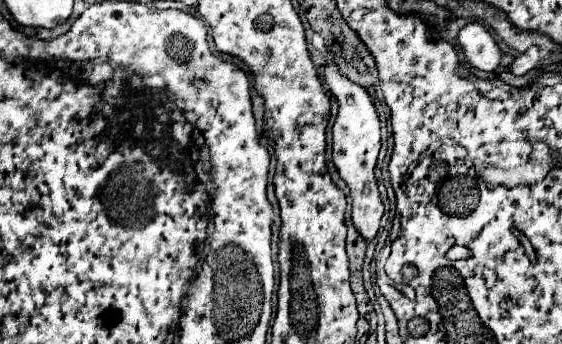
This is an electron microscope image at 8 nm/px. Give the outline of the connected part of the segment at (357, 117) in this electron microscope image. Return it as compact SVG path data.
M330 50L326 52L324 80L328 84L328 90L338 100L338 116L332 128L332 136L334 136L332 160L338 168L340 178L350 188L352 222L366 240L372 240L380 228L380 218L384 214L384 204L382 204L376 178L374 178L374 166L376 166L376 158L380 152L380 120L378 120L376 108L368 92L338 72L338 64L334 62L334 54Z

